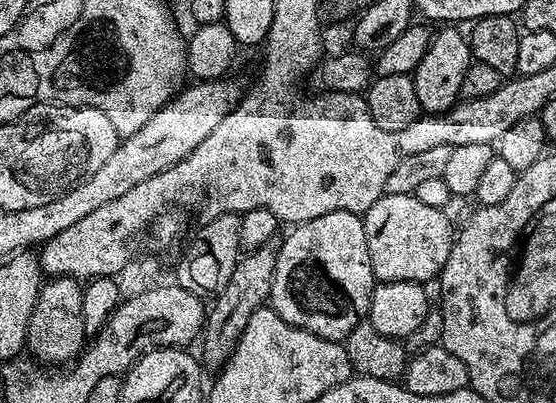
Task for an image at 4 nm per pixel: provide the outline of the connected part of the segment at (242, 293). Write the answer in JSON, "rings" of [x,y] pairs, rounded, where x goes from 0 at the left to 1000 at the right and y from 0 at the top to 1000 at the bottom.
{"rings":[[[498,583],[491,593],[484,593],[484,603],[462,613],[462,623],[437,628],[419,663],[419,682],[412,682],[412,702],[396,727],[387,730],[378,749],[369,777],[362,829],[362,849],[365,846],[362,896],[371,913],[374,906],[381,921],[392,921],[406,906],[417,871],[426,861],[448,792],[455,792],[459,774],[482,754],[491,712],[491,672],[498,663],[498,633],[505,610],[509,610],[509,588]]]}

